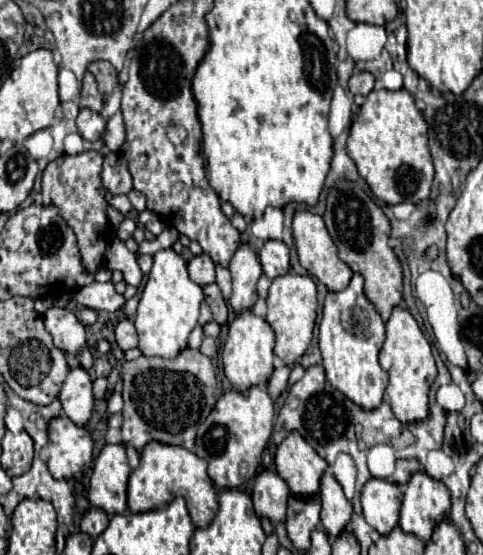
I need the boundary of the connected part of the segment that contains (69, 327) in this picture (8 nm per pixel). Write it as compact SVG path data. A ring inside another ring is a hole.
M51 307L43 313L43 321L57 349L77 355L85 347L85 327L71 309Z

